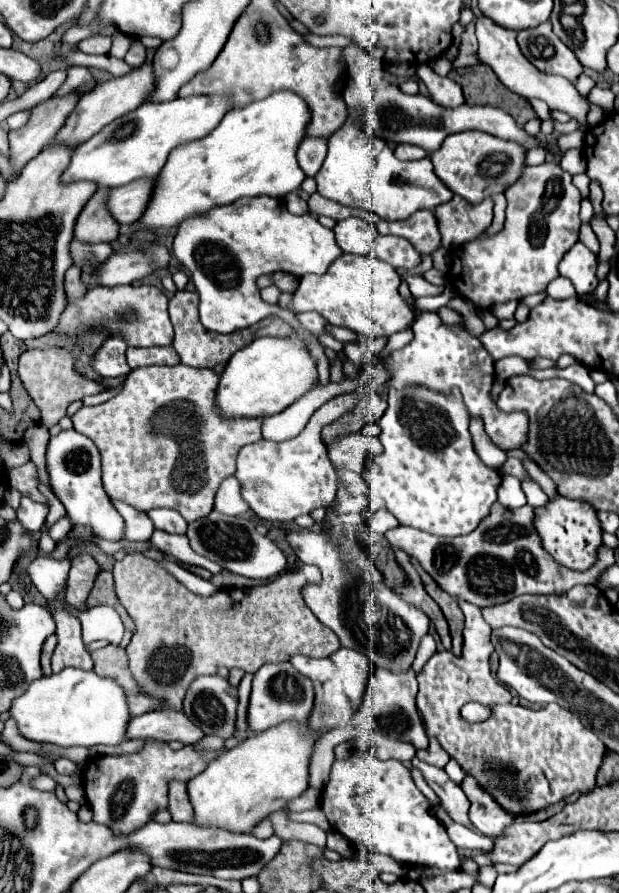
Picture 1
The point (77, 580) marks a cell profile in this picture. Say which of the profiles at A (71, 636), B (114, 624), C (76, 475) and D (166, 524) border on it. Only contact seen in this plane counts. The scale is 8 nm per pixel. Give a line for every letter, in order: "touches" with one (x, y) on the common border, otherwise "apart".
A: touches (65, 596)
B: touches (76, 608)
C: apart
D: apart

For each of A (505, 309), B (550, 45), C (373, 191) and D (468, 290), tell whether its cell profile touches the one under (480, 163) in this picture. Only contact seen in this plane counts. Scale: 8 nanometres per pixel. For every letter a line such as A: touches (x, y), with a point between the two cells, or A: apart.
A: apart
B: apart
C: touches (439, 178)
D: touches (516, 180)

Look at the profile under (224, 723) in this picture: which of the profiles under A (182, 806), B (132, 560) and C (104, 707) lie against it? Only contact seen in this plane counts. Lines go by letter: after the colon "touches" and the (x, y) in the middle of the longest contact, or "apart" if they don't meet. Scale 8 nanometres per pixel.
A: apart
B: touches (191, 684)
C: apart

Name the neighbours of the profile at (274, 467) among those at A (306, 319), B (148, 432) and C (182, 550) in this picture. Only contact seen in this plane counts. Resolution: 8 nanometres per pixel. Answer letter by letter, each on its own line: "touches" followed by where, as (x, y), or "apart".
A: apart
B: touches (239, 451)
C: apart

